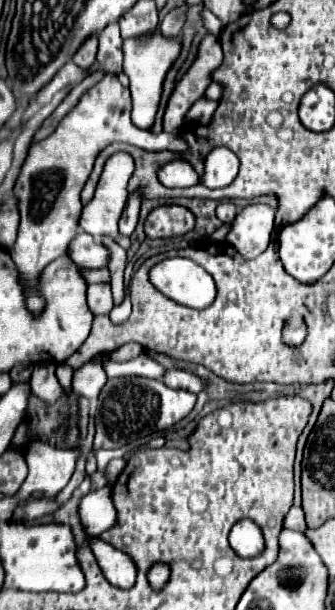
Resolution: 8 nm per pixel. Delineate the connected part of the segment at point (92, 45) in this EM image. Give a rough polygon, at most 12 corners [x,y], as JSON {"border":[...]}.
{"border":[[97,35],[85,39],[73,61],[91,67],[97,55]]}

